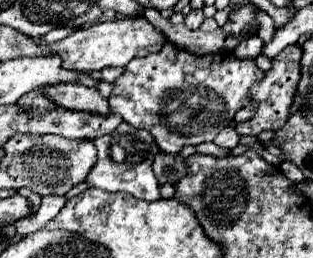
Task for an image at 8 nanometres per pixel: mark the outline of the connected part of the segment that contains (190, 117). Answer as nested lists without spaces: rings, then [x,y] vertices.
[[[169,43],[159,53],[151,53],[143,59],[133,59],[125,67],[125,73],[113,81],[113,93],[107,101],[111,113],[121,115],[129,125],[137,129],[149,129],[161,151],[179,153],[185,145],[213,141],[217,133],[233,121],[235,113],[249,103],[249,87],[261,79],[263,71],[255,65],[255,59],[237,59],[233,53],[193,55]]]

